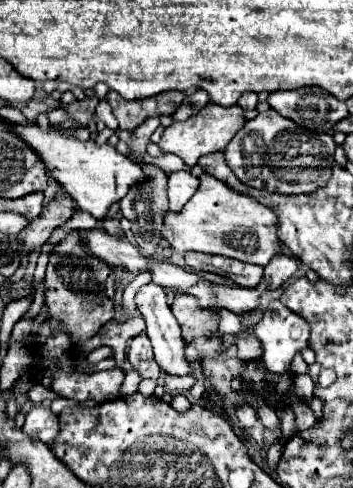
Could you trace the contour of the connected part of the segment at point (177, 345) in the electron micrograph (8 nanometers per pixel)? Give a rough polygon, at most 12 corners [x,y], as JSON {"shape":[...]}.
{"shape":[[143,285],[135,305],[147,321],[155,361],[189,375],[181,327],[163,287]]}

